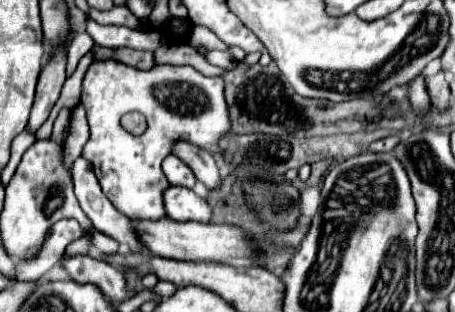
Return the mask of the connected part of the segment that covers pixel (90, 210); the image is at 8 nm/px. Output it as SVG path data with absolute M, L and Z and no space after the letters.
M78 157L72 165L72 177L74 177L74 191L82 211L92 221L92 225L104 233L114 237L120 243L128 243L130 249L144 251L142 245L138 245L138 239L134 237L134 231L130 229L130 219L122 213L118 213L110 201L106 201L106 195L102 195L102 189L98 185L98 179L94 177L94 171L90 169L90 163L84 157Z

